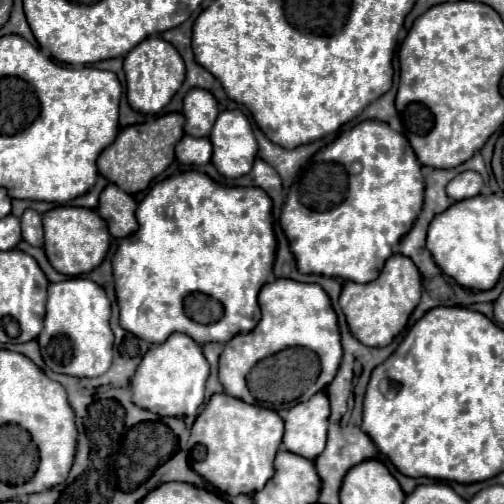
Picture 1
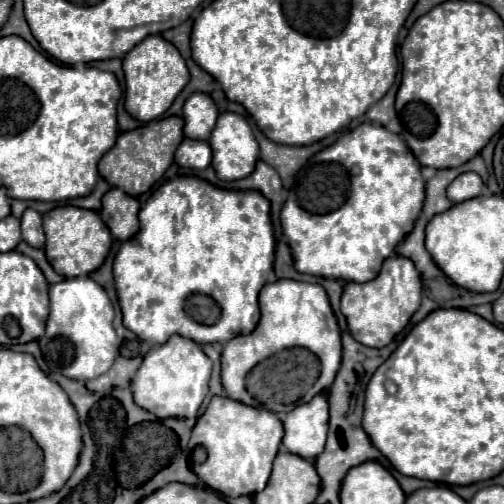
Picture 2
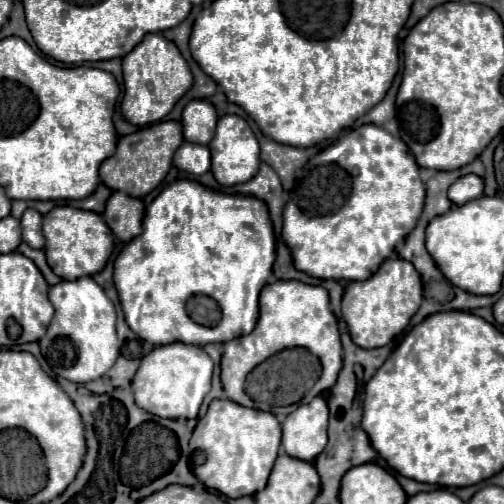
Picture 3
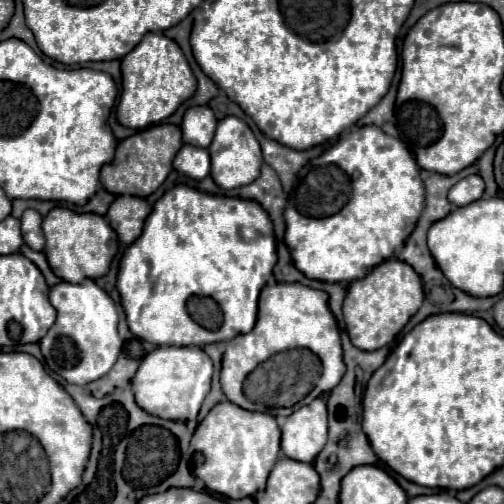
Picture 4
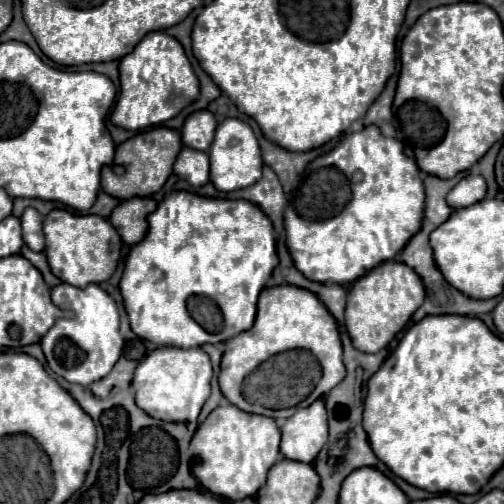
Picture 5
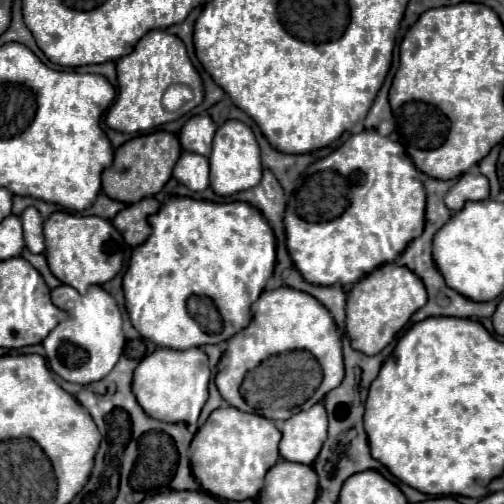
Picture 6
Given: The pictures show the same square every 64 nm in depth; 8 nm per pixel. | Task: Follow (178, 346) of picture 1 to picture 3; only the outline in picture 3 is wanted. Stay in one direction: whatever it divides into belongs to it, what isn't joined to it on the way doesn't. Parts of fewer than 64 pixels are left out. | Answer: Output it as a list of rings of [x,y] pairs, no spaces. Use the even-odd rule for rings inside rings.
[[[174,342],[166,346],[156,346],[150,354],[142,358],[142,364],[132,380],[132,390],[136,404],[154,416],[194,420],[198,416],[204,396],[210,392],[210,378],[210,356],[200,346]]]

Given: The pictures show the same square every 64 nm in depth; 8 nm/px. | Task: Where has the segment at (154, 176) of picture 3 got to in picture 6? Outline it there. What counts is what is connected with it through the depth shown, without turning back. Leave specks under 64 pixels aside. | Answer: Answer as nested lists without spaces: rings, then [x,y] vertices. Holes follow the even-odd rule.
[[[164,130],[142,134],[128,140],[124,146],[116,150],[114,164],[108,170],[104,170],[102,192],[106,192],[106,196],[110,196],[112,200],[118,200],[124,204],[134,204],[136,200],[158,194],[164,188],[164,184],[170,180],[172,168],[180,158],[180,152],[182,148],[178,138]]]

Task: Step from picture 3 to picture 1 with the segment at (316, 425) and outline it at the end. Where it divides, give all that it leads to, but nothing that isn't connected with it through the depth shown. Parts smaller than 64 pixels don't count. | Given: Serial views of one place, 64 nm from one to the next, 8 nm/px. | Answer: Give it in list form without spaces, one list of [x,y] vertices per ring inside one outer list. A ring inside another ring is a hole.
[[[318,392],[308,402],[300,402],[288,410],[284,448],[308,460],[314,460],[326,446],[330,406],[324,392]]]

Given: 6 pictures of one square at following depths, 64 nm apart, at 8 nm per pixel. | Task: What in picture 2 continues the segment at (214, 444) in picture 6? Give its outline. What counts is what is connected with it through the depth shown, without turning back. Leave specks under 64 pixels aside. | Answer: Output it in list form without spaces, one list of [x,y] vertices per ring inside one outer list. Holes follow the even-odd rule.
[[[214,396],[192,430],[192,450],[196,446],[202,446],[206,450],[206,460],[194,464],[192,470],[206,486],[218,490],[228,498],[244,494],[252,496],[256,492],[262,492],[270,478],[272,462],[278,454],[282,434],[282,422],[274,412],[252,408],[232,398]]]

